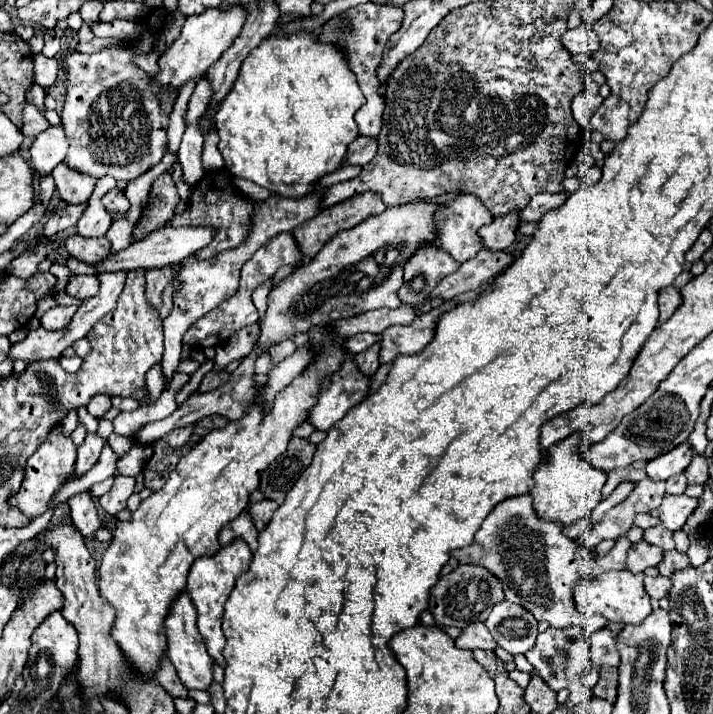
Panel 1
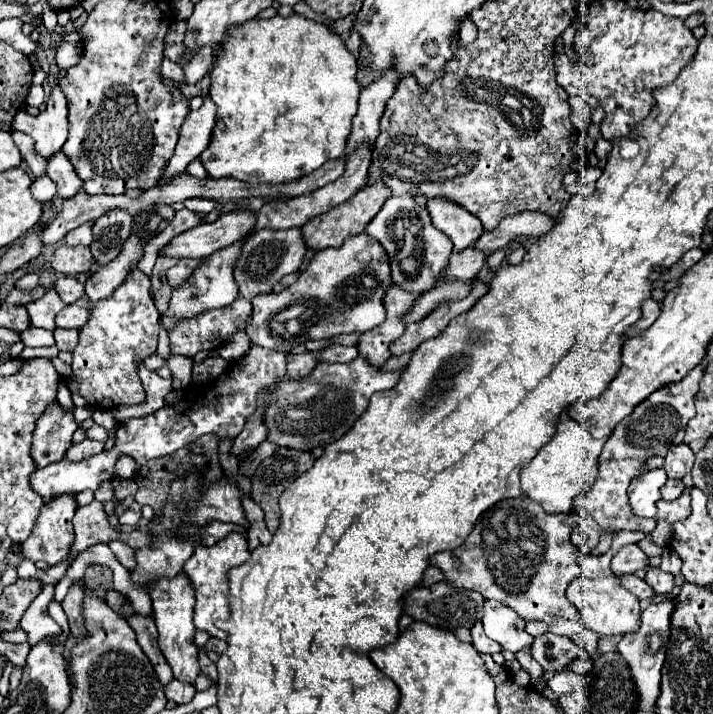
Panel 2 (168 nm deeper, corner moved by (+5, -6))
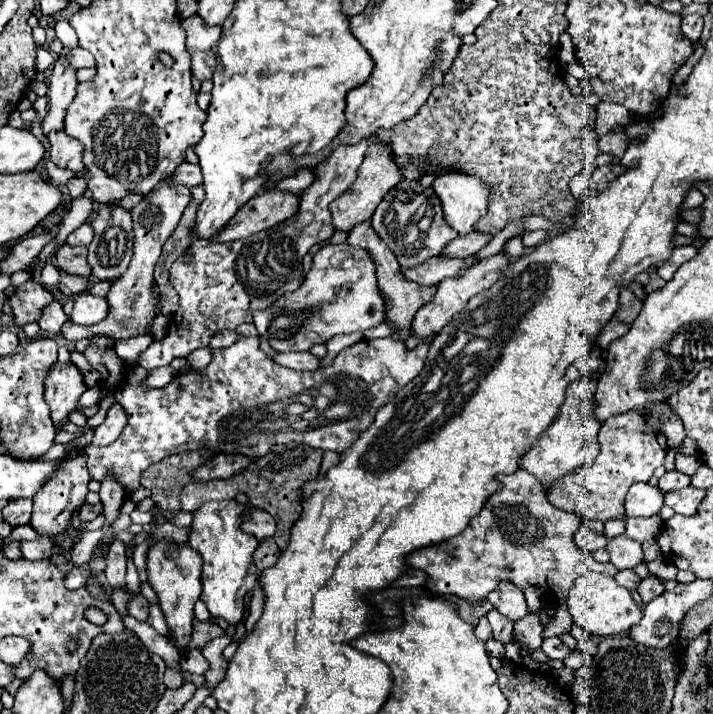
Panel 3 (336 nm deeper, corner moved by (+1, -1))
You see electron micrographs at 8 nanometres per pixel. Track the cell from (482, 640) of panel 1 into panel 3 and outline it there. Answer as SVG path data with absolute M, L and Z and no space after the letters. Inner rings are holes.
M489 610L487 620L489 620L489 626L493 630L495 640L499 640L503 644L513 640L513 624L509 624L509 620L505 620L497 610Z

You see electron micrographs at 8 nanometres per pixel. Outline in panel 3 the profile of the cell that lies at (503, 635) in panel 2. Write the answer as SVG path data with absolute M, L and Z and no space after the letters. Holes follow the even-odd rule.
M501 584L501 588L487 594L487 600L511 622L517 622L527 614L523 592L519 588L513 588L511 584Z

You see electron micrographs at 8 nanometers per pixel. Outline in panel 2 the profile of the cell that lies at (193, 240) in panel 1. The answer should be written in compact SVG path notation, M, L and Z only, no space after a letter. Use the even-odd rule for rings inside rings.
M235 209L223 213L213 223L197 225L181 235L177 235L169 245L161 249L167 257L209 257L211 253L225 249L241 239L245 239L255 227L255 211Z

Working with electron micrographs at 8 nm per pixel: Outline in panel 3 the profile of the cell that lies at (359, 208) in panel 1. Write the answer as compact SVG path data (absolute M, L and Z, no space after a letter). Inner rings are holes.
M373 142L373 148L369 148L369 152L365 154L365 160L359 168L359 176L357 180L337 198L329 204L329 210L331 210L331 216L333 216L333 228L335 230L343 230L343 232L349 232L351 228L355 228L357 224L369 220L377 208L377 204L383 200L383 196L395 188L399 182L403 180L399 168L393 164L393 158L391 158L391 150L385 146L385 144L379 144L379 142Z

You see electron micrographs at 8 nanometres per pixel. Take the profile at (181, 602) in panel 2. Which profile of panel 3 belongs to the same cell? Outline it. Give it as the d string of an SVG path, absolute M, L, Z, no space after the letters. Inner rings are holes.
M153 544L147 552L147 582L159 598L159 606L165 614L169 636L181 654L187 654L193 632L193 606L201 596L201 556L197 556L187 544Z

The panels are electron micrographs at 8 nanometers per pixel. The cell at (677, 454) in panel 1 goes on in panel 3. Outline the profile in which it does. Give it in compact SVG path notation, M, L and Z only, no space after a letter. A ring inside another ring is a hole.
M637 482L625 498L627 516L655 516L663 506L663 492L649 482Z

